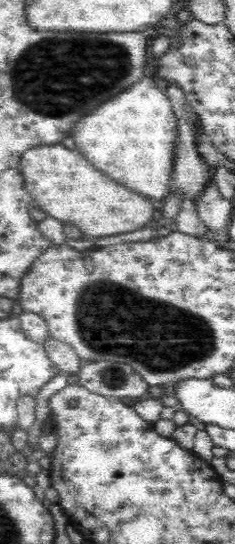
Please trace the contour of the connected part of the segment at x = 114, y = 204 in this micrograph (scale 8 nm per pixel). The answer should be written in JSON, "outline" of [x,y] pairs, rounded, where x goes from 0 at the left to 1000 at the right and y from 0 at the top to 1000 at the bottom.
{"outline":[[[260,263],[140,268],[89,283],[85,314],[140,375],[204,397],[336,417],[366,438],[574,426],[626,415],[660,393],[630,362],[472,331],[323,272],[277,272]]]}

